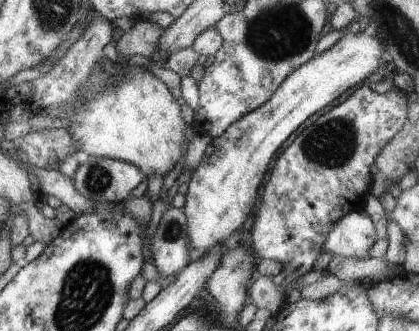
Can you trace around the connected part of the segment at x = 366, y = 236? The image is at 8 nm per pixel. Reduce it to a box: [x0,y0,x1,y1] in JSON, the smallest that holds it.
[322,210,377,260]

